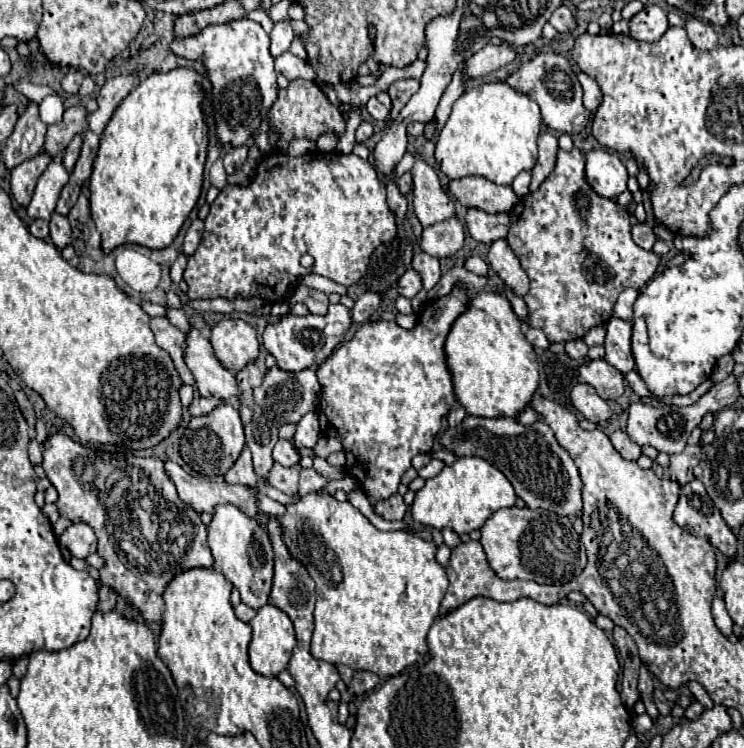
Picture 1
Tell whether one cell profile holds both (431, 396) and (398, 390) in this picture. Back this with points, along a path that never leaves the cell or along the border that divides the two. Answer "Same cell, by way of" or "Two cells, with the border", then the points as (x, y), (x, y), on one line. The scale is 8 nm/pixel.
Same cell, by way of (414, 390)

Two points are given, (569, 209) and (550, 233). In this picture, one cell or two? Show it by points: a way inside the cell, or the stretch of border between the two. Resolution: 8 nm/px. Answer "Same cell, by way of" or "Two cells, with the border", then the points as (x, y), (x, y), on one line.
Same cell, by way of (562, 213), (552, 231)

